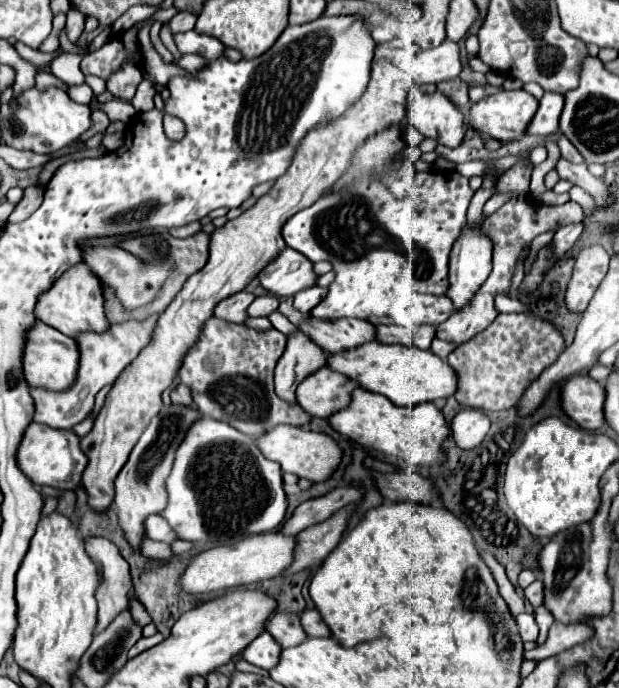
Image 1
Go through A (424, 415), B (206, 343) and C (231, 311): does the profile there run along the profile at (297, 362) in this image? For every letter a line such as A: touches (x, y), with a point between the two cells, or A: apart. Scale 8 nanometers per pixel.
A: apart
B: touches (273, 376)
C: apart

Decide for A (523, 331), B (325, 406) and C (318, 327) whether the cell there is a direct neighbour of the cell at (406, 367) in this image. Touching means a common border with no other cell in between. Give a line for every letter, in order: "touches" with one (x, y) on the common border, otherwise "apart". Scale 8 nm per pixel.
A: touches (456, 374)
B: touches (344, 374)
C: touches (353, 348)

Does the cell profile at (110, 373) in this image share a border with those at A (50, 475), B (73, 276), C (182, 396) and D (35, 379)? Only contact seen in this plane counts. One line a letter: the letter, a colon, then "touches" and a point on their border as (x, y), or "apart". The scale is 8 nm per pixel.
A: touches (52, 427)
B: touches (94, 332)
C: apart
D: touches (75, 378)

